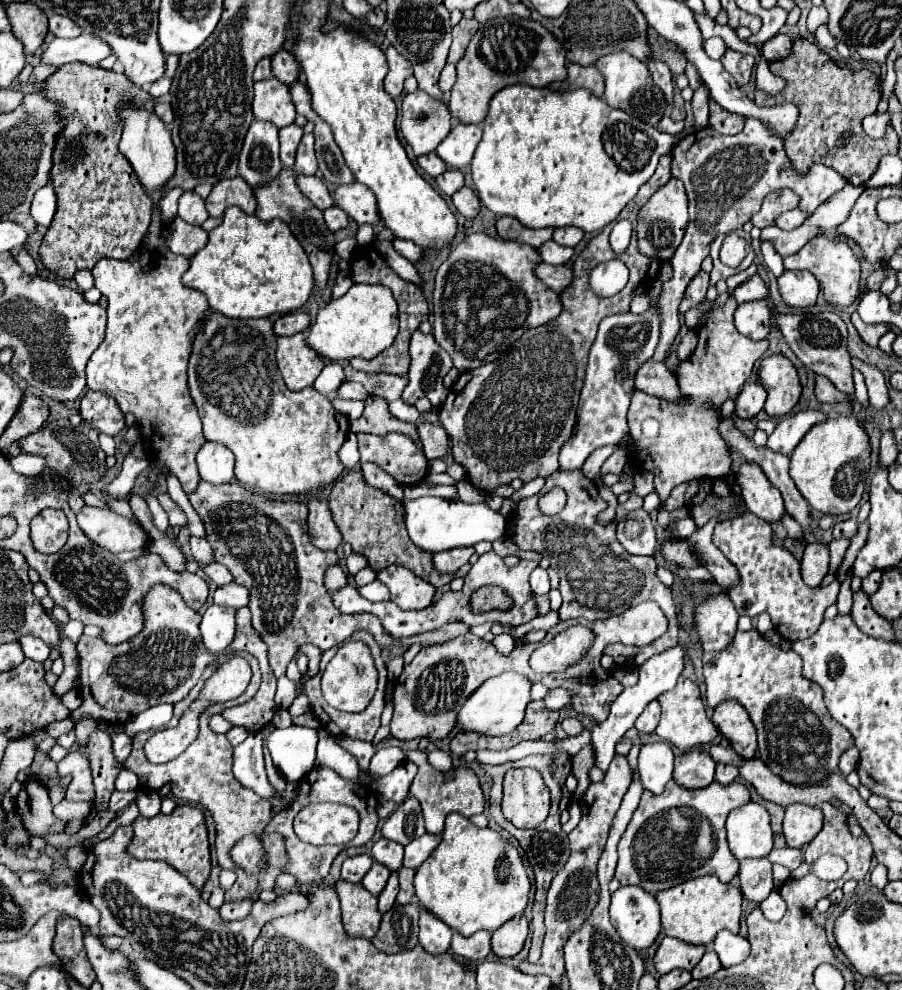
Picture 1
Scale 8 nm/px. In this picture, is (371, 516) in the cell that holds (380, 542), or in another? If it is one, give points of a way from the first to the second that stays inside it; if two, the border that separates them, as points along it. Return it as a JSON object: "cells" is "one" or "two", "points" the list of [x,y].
{"cells":"one","points":[[384,532]]}

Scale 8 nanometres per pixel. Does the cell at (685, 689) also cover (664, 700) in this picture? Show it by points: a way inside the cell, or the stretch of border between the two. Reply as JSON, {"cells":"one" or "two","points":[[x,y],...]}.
{"cells":"one","points":[[675,700]]}

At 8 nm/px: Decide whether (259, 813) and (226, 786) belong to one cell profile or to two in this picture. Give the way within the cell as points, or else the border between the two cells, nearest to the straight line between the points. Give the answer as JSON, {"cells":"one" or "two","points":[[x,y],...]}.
{"cells":"one","points":[[257,817],[228,817]]}

